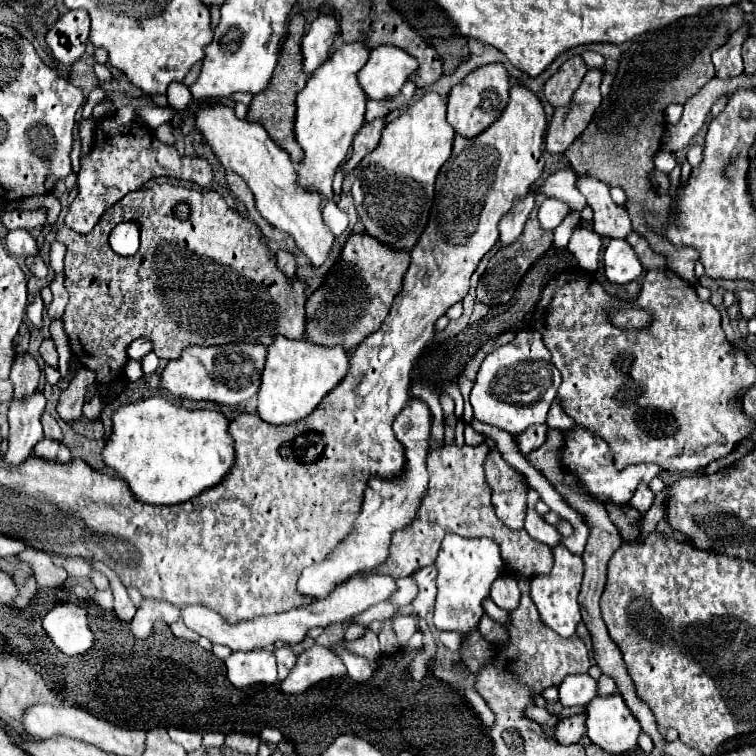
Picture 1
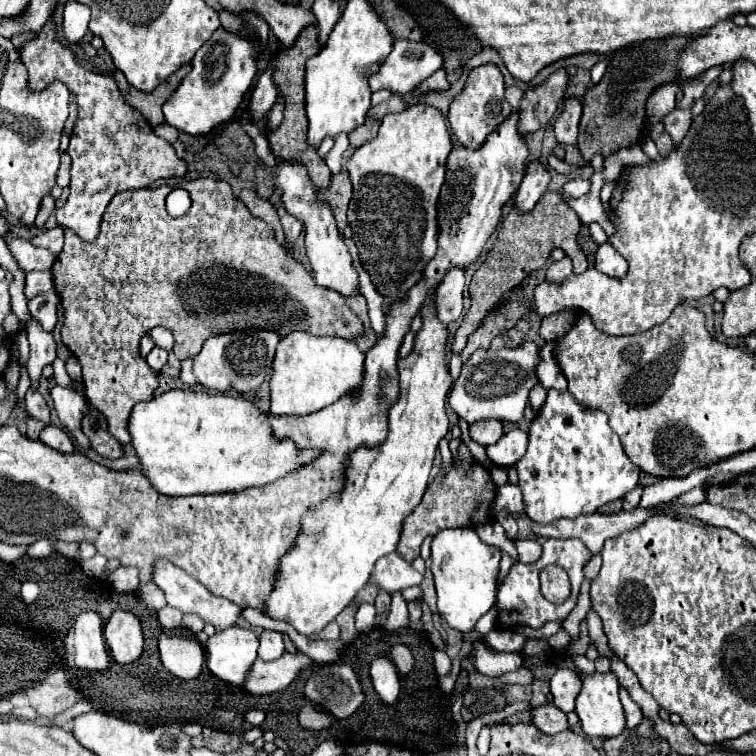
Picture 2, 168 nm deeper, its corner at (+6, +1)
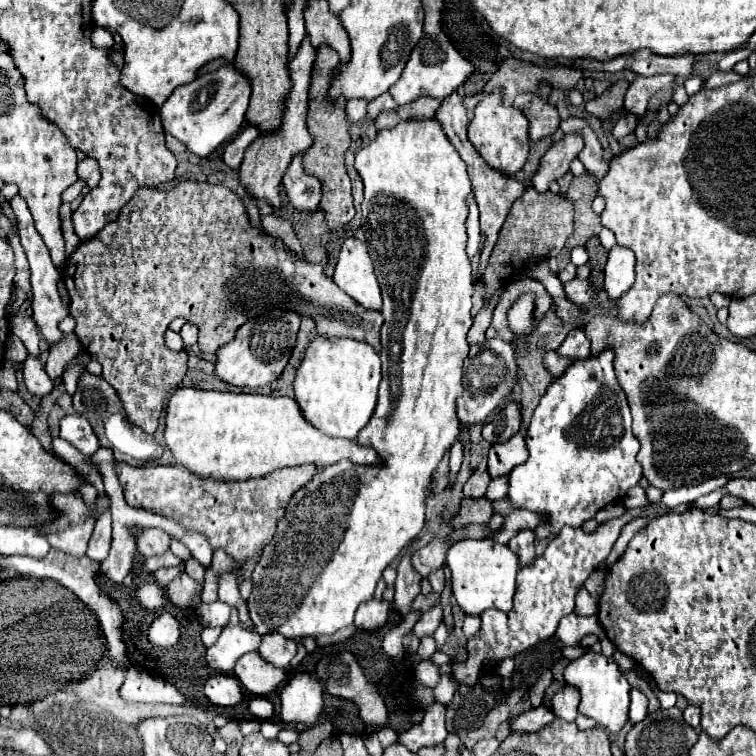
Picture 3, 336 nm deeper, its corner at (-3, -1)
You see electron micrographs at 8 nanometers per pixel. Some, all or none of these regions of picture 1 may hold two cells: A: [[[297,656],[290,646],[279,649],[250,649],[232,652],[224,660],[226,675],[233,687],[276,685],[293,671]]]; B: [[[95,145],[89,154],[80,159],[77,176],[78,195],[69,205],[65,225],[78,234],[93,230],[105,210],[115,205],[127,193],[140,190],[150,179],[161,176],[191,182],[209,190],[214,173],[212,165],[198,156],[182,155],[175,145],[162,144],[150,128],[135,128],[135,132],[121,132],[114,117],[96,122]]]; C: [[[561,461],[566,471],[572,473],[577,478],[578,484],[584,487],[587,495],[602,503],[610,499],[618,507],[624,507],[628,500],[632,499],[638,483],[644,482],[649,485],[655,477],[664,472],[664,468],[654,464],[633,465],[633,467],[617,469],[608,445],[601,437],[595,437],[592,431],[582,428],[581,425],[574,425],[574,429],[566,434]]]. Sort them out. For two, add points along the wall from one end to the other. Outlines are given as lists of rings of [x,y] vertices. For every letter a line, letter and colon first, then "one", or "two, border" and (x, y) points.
A: two, border (273, 650), (275, 665), (278, 680)
B: one
C: one

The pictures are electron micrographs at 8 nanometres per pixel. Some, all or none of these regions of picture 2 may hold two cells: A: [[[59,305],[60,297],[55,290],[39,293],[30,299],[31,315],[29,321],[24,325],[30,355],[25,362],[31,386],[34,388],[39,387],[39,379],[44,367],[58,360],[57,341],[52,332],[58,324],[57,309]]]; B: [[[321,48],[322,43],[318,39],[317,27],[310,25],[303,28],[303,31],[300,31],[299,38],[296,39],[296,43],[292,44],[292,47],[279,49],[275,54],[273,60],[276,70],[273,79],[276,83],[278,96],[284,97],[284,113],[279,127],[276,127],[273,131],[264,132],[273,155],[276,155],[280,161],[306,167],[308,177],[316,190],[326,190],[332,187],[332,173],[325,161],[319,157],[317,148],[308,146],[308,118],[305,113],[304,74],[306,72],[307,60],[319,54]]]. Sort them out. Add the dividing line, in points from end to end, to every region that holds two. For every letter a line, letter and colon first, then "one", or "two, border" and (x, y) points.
A: two, border (31, 315), (36, 318), (45, 330), (51, 332)
B: one

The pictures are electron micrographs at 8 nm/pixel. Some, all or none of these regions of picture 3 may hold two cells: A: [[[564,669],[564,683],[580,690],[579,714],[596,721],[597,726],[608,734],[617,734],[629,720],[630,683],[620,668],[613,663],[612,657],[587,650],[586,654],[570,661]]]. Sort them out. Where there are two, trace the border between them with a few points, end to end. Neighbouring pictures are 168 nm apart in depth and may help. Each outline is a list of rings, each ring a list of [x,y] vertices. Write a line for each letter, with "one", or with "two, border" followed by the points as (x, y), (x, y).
A: one

